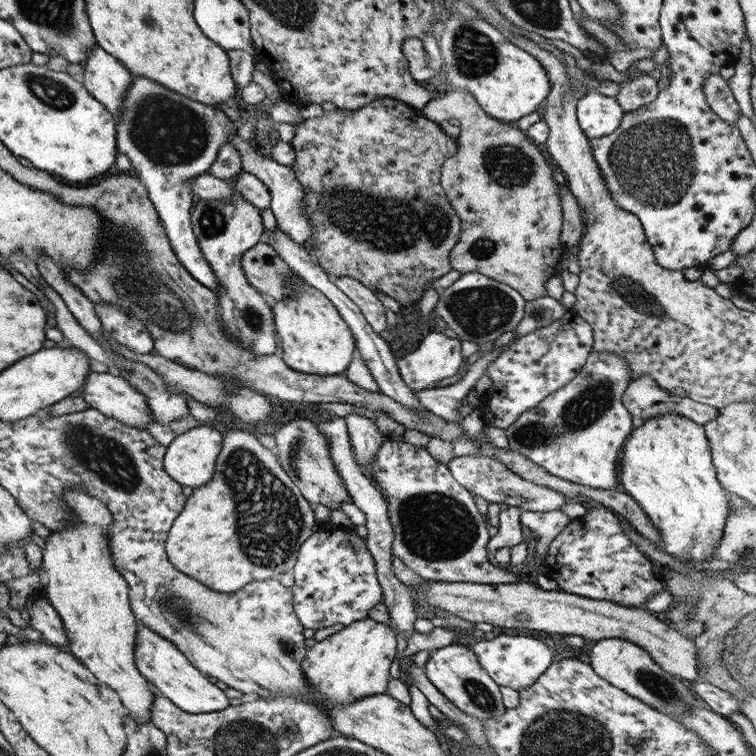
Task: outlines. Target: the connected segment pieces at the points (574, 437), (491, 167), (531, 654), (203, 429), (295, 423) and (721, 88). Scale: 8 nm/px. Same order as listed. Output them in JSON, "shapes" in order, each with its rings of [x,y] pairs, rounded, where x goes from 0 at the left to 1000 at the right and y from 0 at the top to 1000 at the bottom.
{"shapes":[[[[784,463],[776,470],[774,481],[762,492],[762,496],[750,508],[746,508],[742,513],[733,516],[729,521],[724,522],[713,534],[709,534],[706,540],[700,544],[685,548],[684,554],[671,567],[668,567],[668,575],[671,577],[671,586],[673,586],[673,594],[684,601],[697,606],[704,612],[708,612],[713,619],[718,619],[721,624],[729,627],[729,630],[737,630],[742,635],[750,635],[755,640],[766,640],[774,646],[795,646],[796,648],[812,647],[816,643],[816,627],[813,627],[813,616],[816,616],[816,607],[820,601],[821,593],[829,581],[829,577],[835,573],[835,548],[824,538],[821,529],[823,521],[828,515],[828,511],[835,504],[832,485],[827,481],[825,474],[821,470],[798,464],[796,468]]],[[[591,116],[585,122],[574,126],[570,132],[565,134],[565,138],[554,146],[565,159],[570,159],[577,163],[583,163],[593,156],[603,156],[607,161],[607,177],[602,183],[604,198],[602,204],[595,209],[587,212],[585,221],[582,222],[582,245],[587,251],[591,270],[597,272],[597,278],[607,287],[608,291],[608,308],[604,320],[594,335],[594,349],[599,357],[607,360],[607,362],[615,362],[616,360],[632,360],[639,365],[656,369],[657,373],[675,378],[679,384],[683,384],[693,398],[708,397],[716,394],[721,389],[720,373],[724,373],[730,365],[734,365],[741,358],[741,339],[743,333],[745,323],[739,320],[739,307],[742,307],[743,279],[742,267],[739,266],[739,250],[737,242],[729,234],[729,222],[724,218],[724,214],[718,210],[716,201],[710,197],[710,192],[702,188],[694,177],[687,171],[677,169],[663,160],[651,157],[644,153],[632,140],[630,132],[611,116]]],[[[663,836],[648,847],[634,844],[620,857],[628,864],[636,884],[643,888],[653,905],[681,914],[705,905],[708,898],[731,877],[731,860],[717,848],[697,840],[669,840]]],[[[271,562],[253,566],[243,574],[231,577],[218,593],[214,608],[216,622],[237,643],[251,644],[254,648],[263,646],[279,635],[292,587],[292,574],[284,566]]],[[[388,556],[364,570],[361,581],[366,597],[364,606],[370,619],[384,632],[397,655],[406,661],[413,675],[419,667],[426,667],[438,675],[448,673],[446,667],[450,664],[466,665],[454,636],[448,634],[448,626],[443,623],[442,614],[438,611],[435,586],[433,586],[433,578],[422,573],[422,563],[409,556]]],[[[948,97],[933,102],[930,124],[938,143],[954,157],[974,167],[975,153],[979,151],[962,108]]]]}

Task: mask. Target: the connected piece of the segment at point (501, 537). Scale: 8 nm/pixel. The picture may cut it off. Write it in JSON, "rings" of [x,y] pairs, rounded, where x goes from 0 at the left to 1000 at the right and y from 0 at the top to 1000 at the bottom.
{"rings":[[[672,669],[671,673],[660,676],[657,705],[647,710],[643,721],[643,730],[647,733],[655,731],[655,728],[665,724],[681,722],[694,717],[694,712],[688,698],[689,673],[684,669]]]}

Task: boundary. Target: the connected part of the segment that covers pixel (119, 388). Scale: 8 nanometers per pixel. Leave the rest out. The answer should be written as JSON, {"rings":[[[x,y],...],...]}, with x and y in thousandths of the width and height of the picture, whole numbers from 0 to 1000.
{"rings":[[[130,487],[126,492],[118,491],[104,515],[104,526],[110,528],[116,540],[123,540],[136,550],[155,556],[163,563],[173,563],[181,569],[192,569],[194,560],[205,560],[202,548],[197,546],[192,525],[188,519],[179,516],[163,499],[152,497]]]}

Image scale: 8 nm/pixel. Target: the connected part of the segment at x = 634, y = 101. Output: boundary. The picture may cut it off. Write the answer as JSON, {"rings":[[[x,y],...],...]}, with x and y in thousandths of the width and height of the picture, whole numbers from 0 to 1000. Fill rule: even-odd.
{"rings":[[[851,97],[837,106],[821,108],[812,131],[824,148],[831,149],[858,138],[868,128],[870,120],[866,106]]]}

